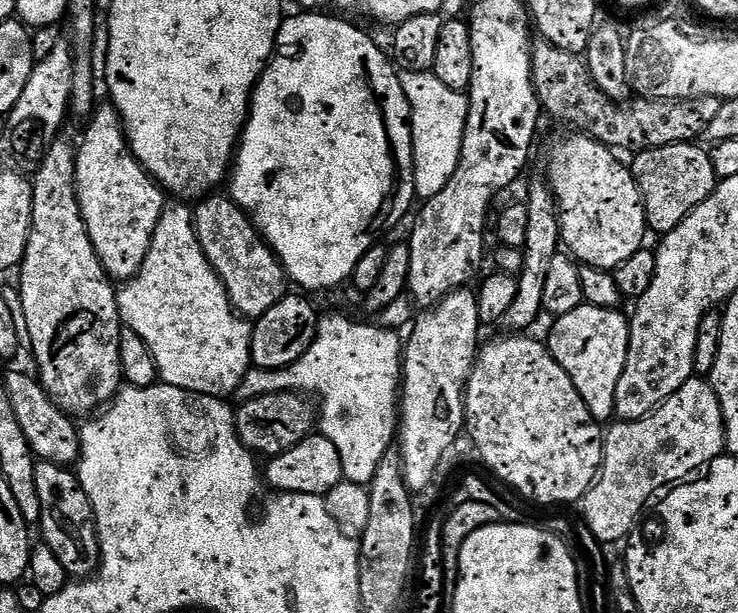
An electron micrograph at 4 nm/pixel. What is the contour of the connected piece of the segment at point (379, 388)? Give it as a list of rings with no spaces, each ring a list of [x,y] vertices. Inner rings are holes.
[[[348,316],[319,317],[314,342],[292,364],[281,368],[249,368],[236,394],[241,401],[255,400],[262,394],[299,392],[320,399],[318,404],[319,435],[334,442],[342,457],[342,474],[345,481],[363,486],[371,484],[378,462],[390,451],[398,436],[398,401],[402,395],[402,336],[399,331],[381,328],[375,322],[359,324]]]

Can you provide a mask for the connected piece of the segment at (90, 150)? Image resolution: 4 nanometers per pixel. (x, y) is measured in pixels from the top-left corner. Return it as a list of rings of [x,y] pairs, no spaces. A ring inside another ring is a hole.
[[[97,107],[85,124],[88,125],[80,148],[75,149],[78,206],[104,271],[113,281],[127,282],[134,279],[142,262],[146,262],[158,218],[166,207],[165,193],[132,155],[115,108]]]

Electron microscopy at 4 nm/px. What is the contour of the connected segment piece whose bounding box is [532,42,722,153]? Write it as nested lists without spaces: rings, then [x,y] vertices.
[[[540,42],[532,50],[532,81],[536,87],[536,96],[540,99],[541,109],[548,112],[556,120],[569,120],[577,124],[579,131],[592,137],[599,144],[605,144],[613,150],[632,148],[633,153],[645,152],[647,148],[661,148],[671,144],[690,144],[699,141],[707,133],[710,122],[718,115],[722,101],[718,98],[694,98],[693,100],[646,100],[637,99],[621,106],[596,85],[594,78],[588,72],[588,65],[577,53],[558,50],[558,46]]]

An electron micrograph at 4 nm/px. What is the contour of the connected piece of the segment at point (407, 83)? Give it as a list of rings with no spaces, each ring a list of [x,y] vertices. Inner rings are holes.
[[[401,71],[399,91],[408,100],[412,111],[412,165],[414,166],[414,186],[421,201],[434,198],[446,190],[446,182],[454,178],[462,154],[464,131],[468,121],[468,96],[463,92],[450,90],[443,82],[438,82],[436,73]]]

